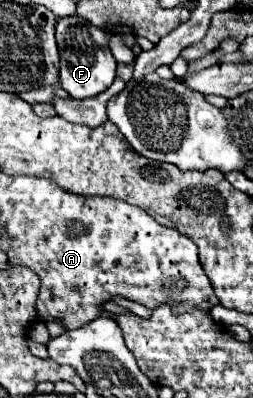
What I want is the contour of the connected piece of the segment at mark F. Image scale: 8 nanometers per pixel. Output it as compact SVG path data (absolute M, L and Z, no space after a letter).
M69 16L69 18L59 18L57 22L57 44L59 44L59 58L61 58L61 68L59 68L59 86L75 100L85 100L93 98L101 92L105 92L113 80L115 80L115 68L117 62L107 48L107 32L89 26L83 18Z

